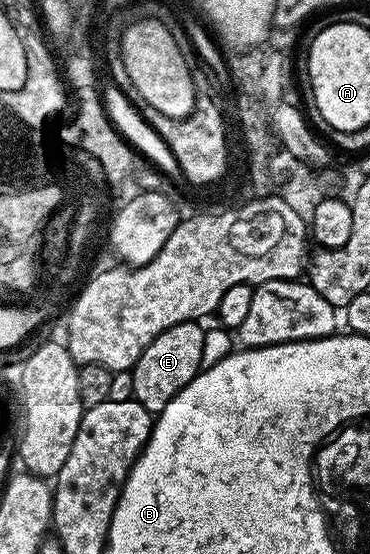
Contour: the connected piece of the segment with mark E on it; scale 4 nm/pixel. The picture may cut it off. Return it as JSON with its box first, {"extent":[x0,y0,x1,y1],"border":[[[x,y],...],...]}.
{"extent":[129,321,204,415],"border":[[[186,321],[161,331],[161,335],[157,335],[157,339],[153,339],[149,347],[145,347],[145,351],[129,371],[130,396],[140,401],[151,414],[158,415],[165,403],[169,403],[169,399],[177,395],[177,391],[181,391],[181,387],[188,385],[199,374],[200,369],[204,368],[201,326],[199,321]]]}

